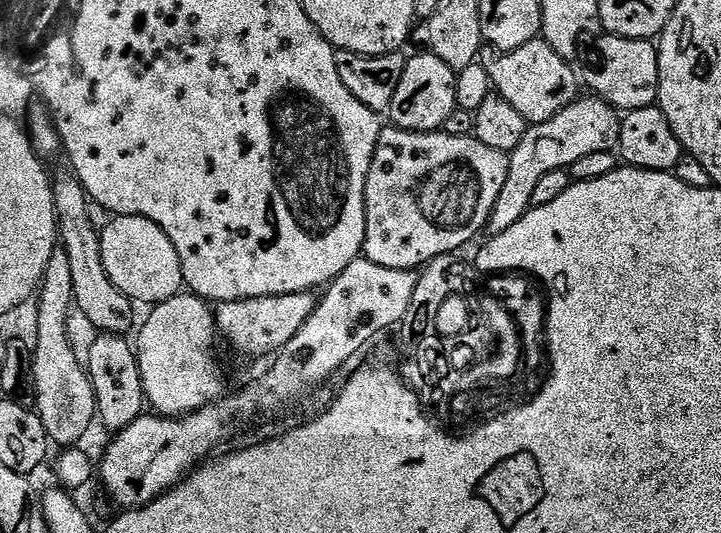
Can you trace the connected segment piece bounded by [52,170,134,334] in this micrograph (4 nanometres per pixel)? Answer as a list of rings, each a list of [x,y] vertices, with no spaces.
[[[75,172],[55,173],[52,186],[52,197],[56,207],[58,221],[58,240],[62,245],[62,252],[68,255],[68,268],[66,275],[72,279],[72,299],[75,307],[80,307],[80,312],[93,324],[100,328],[104,334],[128,334],[132,328],[133,301],[115,288],[106,274],[106,266],[102,262],[100,253],[101,229],[96,228],[92,221],[92,212],[88,209],[90,197],[88,191],[82,186],[82,182],[76,177]]]

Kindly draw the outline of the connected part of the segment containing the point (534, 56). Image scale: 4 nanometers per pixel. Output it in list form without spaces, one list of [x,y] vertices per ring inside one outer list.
[[[543,38],[534,39],[518,50],[497,55],[495,58],[497,60],[490,64],[495,95],[510,102],[510,106],[514,106],[514,110],[518,110],[518,114],[522,114],[522,118],[527,120],[529,125],[541,124],[554,118],[554,114],[558,114],[565,106],[572,103],[573,93],[564,92],[568,88],[568,79],[572,76],[571,70],[568,69],[569,61],[558,55]]]

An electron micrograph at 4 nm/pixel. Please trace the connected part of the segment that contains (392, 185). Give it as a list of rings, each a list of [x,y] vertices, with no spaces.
[[[388,126],[381,131],[374,158],[370,162],[370,174],[366,178],[364,205],[366,206],[366,238],[364,239],[363,259],[379,264],[387,262],[391,268],[420,270],[437,258],[443,258],[447,252],[456,252],[463,244],[468,244],[479,232],[488,227],[488,219],[494,210],[494,202],[498,202],[498,194],[502,194],[502,186],[506,186],[509,153],[499,152],[476,139],[475,135],[451,136],[446,131],[439,132],[407,132],[405,128]]]

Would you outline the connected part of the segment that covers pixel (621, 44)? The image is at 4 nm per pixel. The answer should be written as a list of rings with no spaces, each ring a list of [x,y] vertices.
[[[601,35],[596,44],[596,56],[600,65],[588,72],[588,84],[595,95],[610,107],[627,114],[639,108],[651,108],[660,95],[658,74],[658,48],[652,40],[635,40],[621,36]]]

